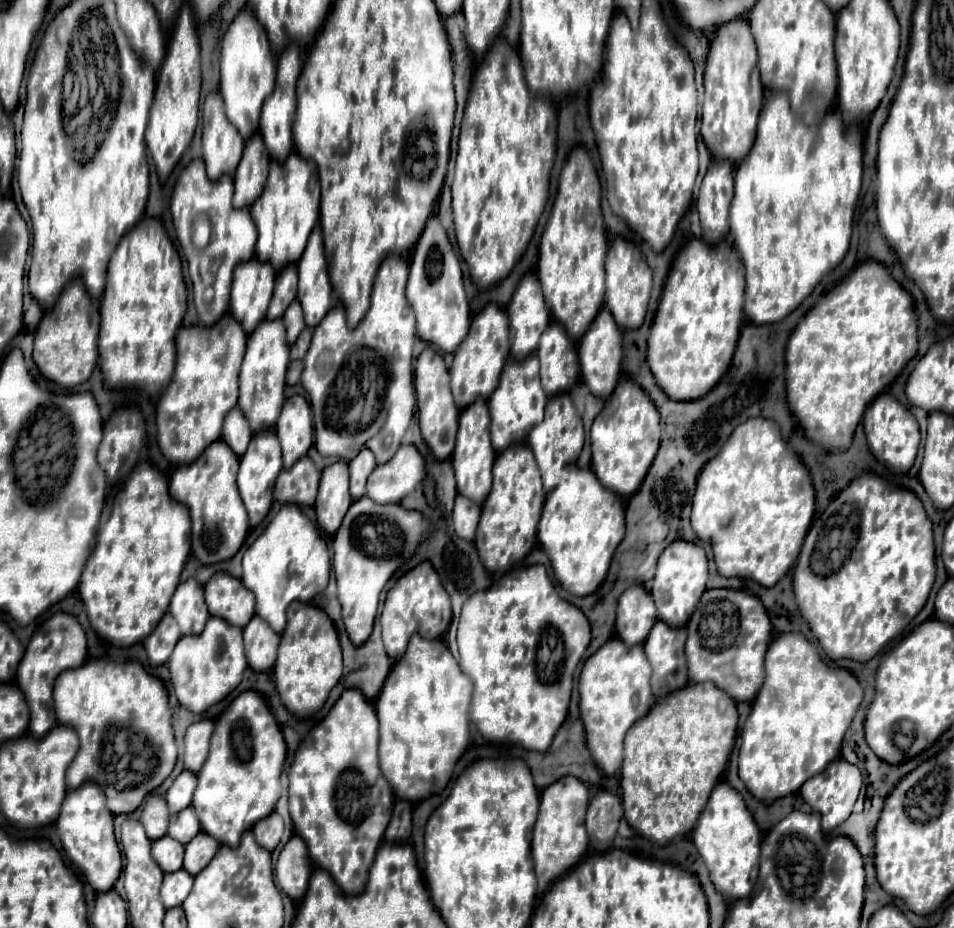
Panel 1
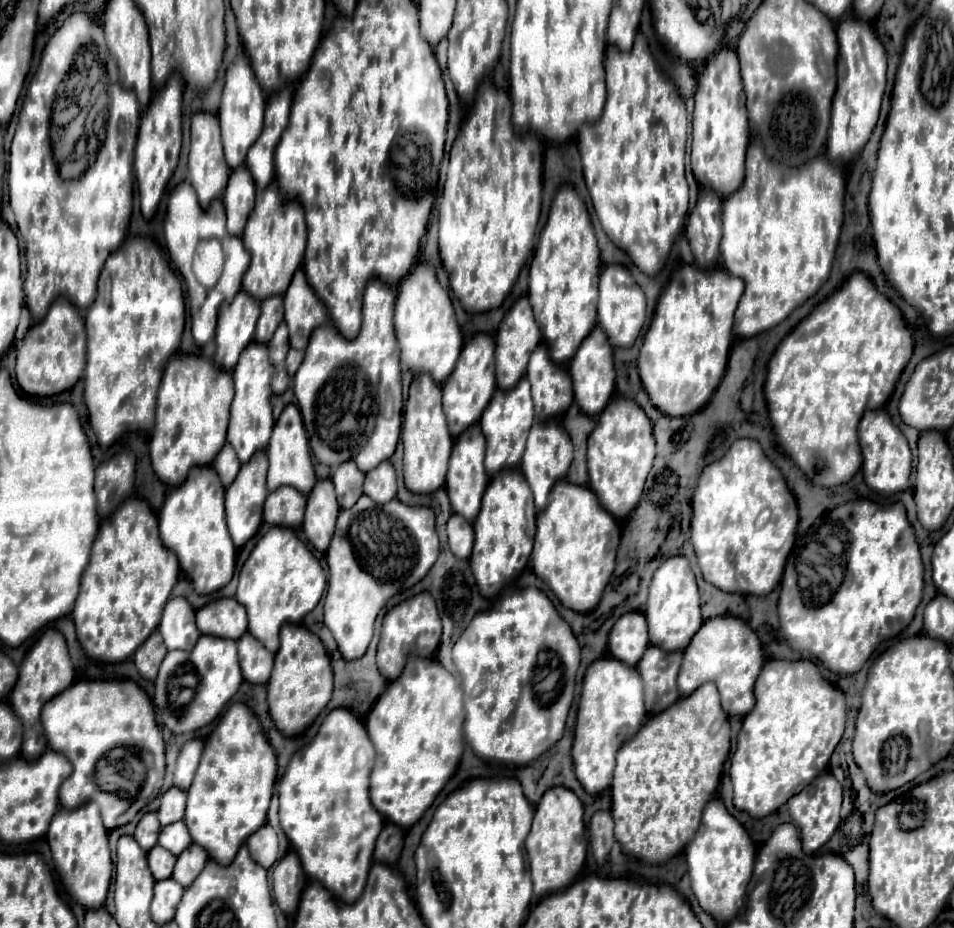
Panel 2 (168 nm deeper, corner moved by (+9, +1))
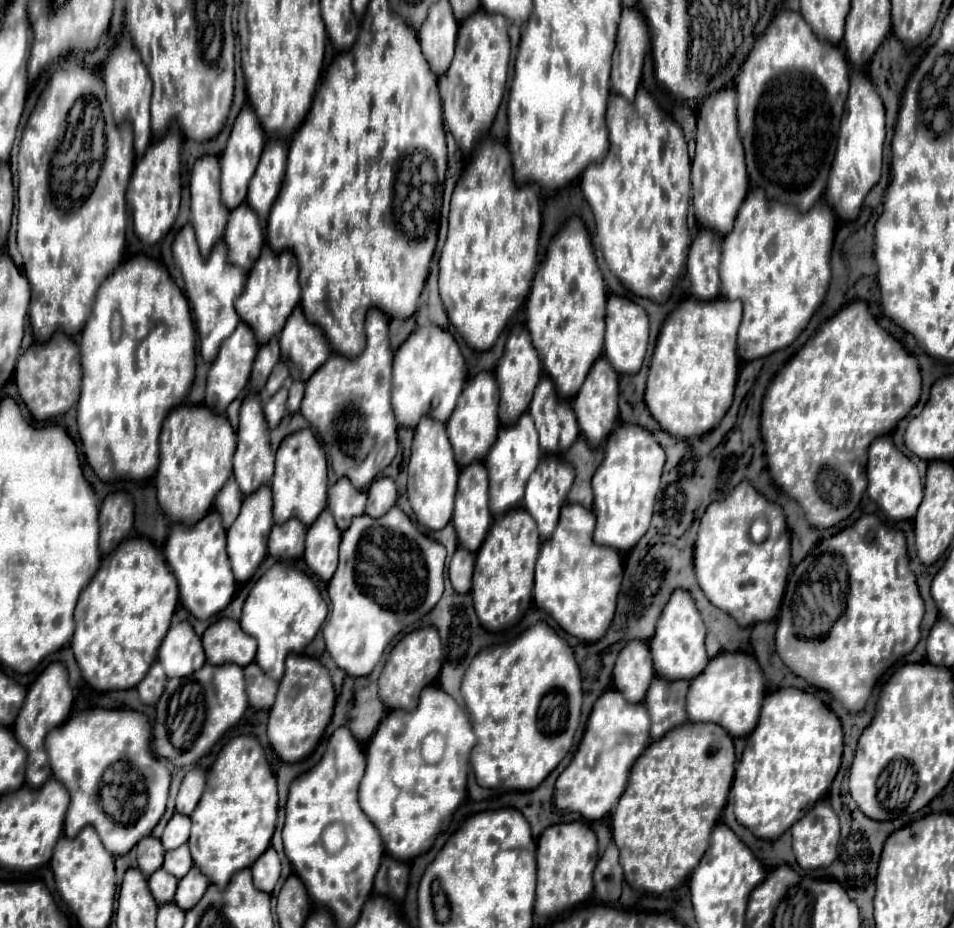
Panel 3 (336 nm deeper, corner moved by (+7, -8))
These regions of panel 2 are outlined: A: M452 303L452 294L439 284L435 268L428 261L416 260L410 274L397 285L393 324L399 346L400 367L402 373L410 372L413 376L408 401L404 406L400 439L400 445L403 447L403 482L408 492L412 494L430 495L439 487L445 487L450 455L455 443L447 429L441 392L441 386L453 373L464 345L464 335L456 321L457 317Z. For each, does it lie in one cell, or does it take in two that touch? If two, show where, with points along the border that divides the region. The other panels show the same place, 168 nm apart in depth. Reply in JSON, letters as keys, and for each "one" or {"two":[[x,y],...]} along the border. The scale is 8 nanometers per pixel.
{"A":{"two":[[413,378],[421,373],[426,373],[436,385],[440,386]]}}

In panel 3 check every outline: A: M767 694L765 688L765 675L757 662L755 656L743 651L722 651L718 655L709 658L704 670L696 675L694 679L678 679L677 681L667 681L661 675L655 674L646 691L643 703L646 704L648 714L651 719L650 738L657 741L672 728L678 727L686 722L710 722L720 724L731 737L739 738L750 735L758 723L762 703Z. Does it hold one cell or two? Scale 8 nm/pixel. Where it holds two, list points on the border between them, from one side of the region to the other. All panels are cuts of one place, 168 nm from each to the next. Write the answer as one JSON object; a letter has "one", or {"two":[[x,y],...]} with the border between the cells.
{"A":{"two":[[689,681],[684,700],[684,710],[688,720]]}}

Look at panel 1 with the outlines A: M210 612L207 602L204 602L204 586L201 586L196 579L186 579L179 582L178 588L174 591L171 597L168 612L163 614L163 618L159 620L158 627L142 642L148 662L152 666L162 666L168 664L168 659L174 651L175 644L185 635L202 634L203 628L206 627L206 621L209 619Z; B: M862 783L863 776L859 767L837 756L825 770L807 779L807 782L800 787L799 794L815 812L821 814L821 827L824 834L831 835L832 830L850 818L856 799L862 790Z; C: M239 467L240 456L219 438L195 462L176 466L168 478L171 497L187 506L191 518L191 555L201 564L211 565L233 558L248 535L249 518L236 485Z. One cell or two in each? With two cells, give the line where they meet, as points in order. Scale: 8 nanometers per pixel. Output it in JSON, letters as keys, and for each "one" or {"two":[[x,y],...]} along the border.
{"A":{"two":[[168,611],[178,625],[179,632],[182,635]]},"B":"one","C":"one"}

